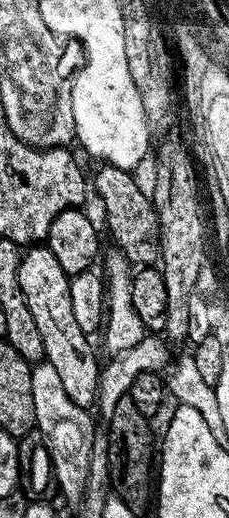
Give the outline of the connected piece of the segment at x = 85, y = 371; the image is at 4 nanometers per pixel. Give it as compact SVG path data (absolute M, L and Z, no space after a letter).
M30 245L23 250L18 276L24 301L36 321L36 333L40 333L40 341L44 341L45 362L50 363L52 369L56 369L68 397L72 397L76 405L93 408L98 397L100 362L98 363L93 349L90 348L91 340L84 333L84 329L80 329L72 313L70 276L64 273L64 269L60 269L56 257L52 257L50 248L45 245Z

